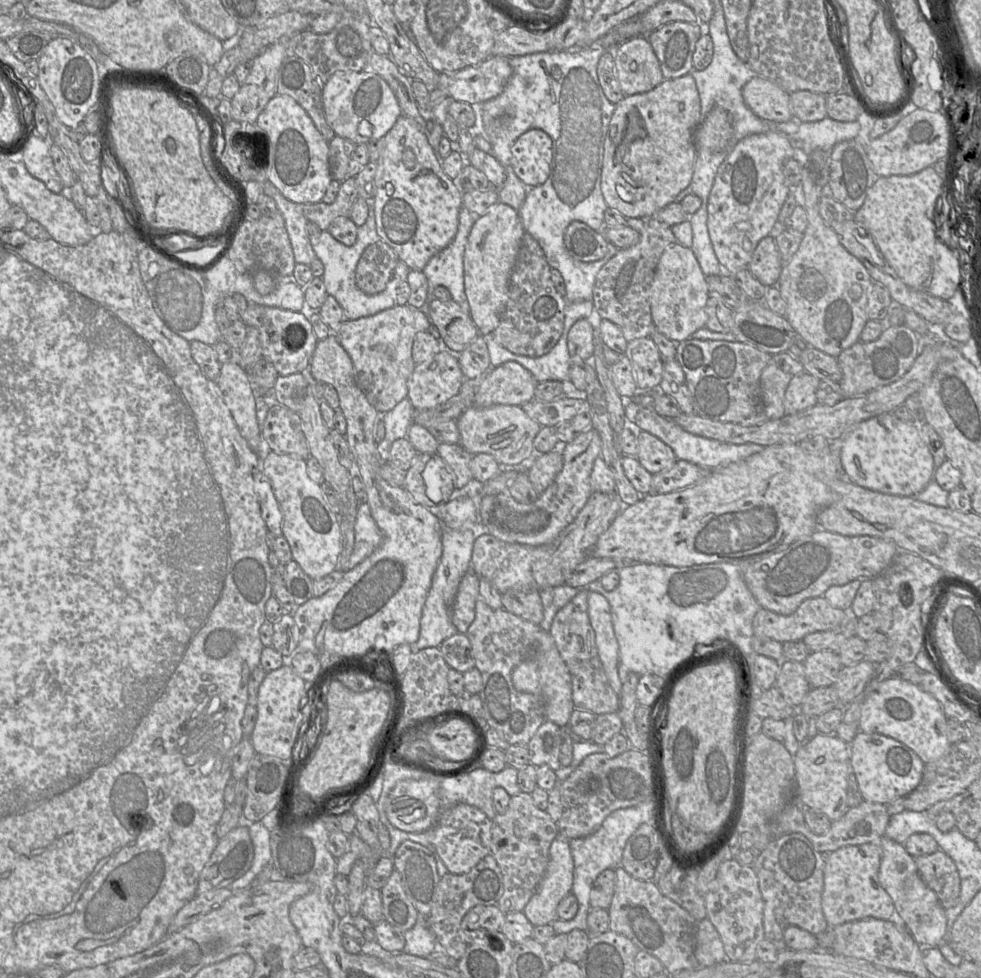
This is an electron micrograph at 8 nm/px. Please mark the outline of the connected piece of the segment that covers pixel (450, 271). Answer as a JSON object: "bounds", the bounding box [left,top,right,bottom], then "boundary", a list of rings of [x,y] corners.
{"bounds":[419,206,480,316],"boundary":[[[462,206],[459,212],[458,229],[453,241],[432,257],[422,270],[429,287],[426,302],[419,309],[427,316],[431,301],[436,299],[433,291],[438,286],[446,287],[463,312],[470,315],[470,306],[464,287],[464,252],[477,217],[480,216],[476,216]]]}

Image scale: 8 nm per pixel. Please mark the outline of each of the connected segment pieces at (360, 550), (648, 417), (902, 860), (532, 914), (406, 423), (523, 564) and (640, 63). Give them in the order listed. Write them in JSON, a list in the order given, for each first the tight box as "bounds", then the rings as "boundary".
[{"bounds":[333,502,383,574],"boundary":[[[360,502],[355,521],[355,543],[349,561],[345,567],[336,568],[333,573],[343,574],[373,553],[383,540],[382,533],[375,523],[369,505]]]},{"bounds":[624,399,764,469],"boundary":[[[631,399],[625,400],[624,412],[632,424],[636,424],[642,431],[651,433],[671,447],[678,460],[688,461],[703,469],[716,469],[722,465],[743,460],[764,449],[764,446],[755,443],[723,443],[714,439],[691,434],[679,426],[673,419],[665,418],[659,415],[654,408],[643,407]]]},{"bounds":[878,836,947,947],"boundary":[[[885,836],[880,839],[882,858],[878,872],[878,879],[883,889],[891,897],[897,916],[903,921],[904,928],[921,947],[938,947],[944,942],[947,917],[946,910],[942,907],[936,894],[923,882],[918,874],[915,858],[912,857],[900,843]]]},{"bounds":[523,833,574,926],"boundary":[[[558,833],[551,843],[545,875],[523,910],[533,926],[551,924],[559,919],[557,906],[572,892],[574,860],[570,840]]]},{"bounds":[377,397,415,461],"boundary":[[[407,397],[400,401],[392,410],[383,414],[385,437],[377,444],[381,461],[388,461],[390,448],[395,440],[407,438],[408,430],[413,423],[415,411]]]},{"bounds":[470,491,622,594],"boundary":[[[594,491],[573,522],[554,541],[540,546],[508,543],[479,532],[473,544],[470,570],[479,578],[488,580],[501,594],[509,589],[542,590],[564,585],[575,567],[593,555],[598,538],[622,508],[616,492],[606,494]]]},{"bounds":[613,36,664,96],"boundary":[[[647,36],[632,37],[613,51],[616,77],[625,96],[646,93],[664,81]]]}]

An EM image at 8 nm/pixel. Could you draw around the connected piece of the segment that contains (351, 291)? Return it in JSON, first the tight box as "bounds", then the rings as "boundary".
{"bounds":[310,200,397,320],"boundary":[[[373,200],[368,202],[369,213],[366,222],[357,228],[357,240],[354,245],[346,246],[337,241],[327,230],[310,236],[310,243],[317,258],[324,266],[322,280],[328,295],[333,296],[343,309],[345,320],[357,320],[359,318],[373,316],[381,311],[397,305],[397,283],[394,286],[394,278],[388,283],[386,289],[375,295],[367,295],[361,291],[355,283],[355,270],[362,252],[370,244],[380,238],[376,232]]]}

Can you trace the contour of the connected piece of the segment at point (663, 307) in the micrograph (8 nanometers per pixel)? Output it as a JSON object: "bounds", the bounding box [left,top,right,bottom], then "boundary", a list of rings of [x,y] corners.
{"bounds":[650,242,709,343],"boundary":[[[678,242],[669,245],[659,259],[650,287],[650,308],[656,330],[675,343],[691,338],[694,332],[706,327],[709,296],[706,276],[691,248]]]}

